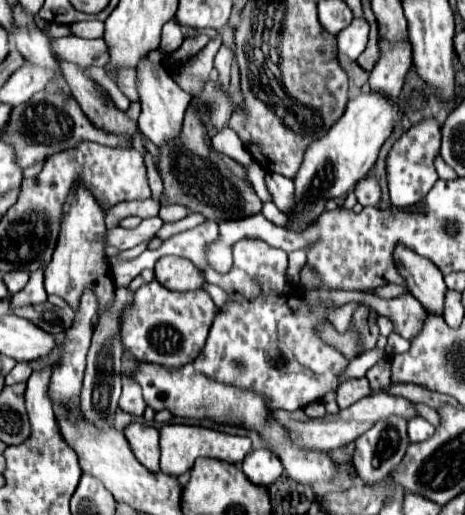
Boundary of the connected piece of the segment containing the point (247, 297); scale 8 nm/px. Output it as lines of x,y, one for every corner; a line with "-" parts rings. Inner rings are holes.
206,220
192,230
168,238
158,250
144,250
134,260
116,262
112,278
116,286
128,286
144,268
154,268
164,254
188,258
206,282
220,286
228,294
228,302
216,310
206,346
194,360
194,370
222,384
264,396
270,410
282,408
292,412
322,400
326,392
338,386
338,376
348,366
346,356
320,336
320,324
328,320
326,310
336,306
332,302
308,304
296,286
286,280
288,254
258,238
244,238
234,244
234,266
228,274
210,270
204,248
214,238
218,238
218,224

